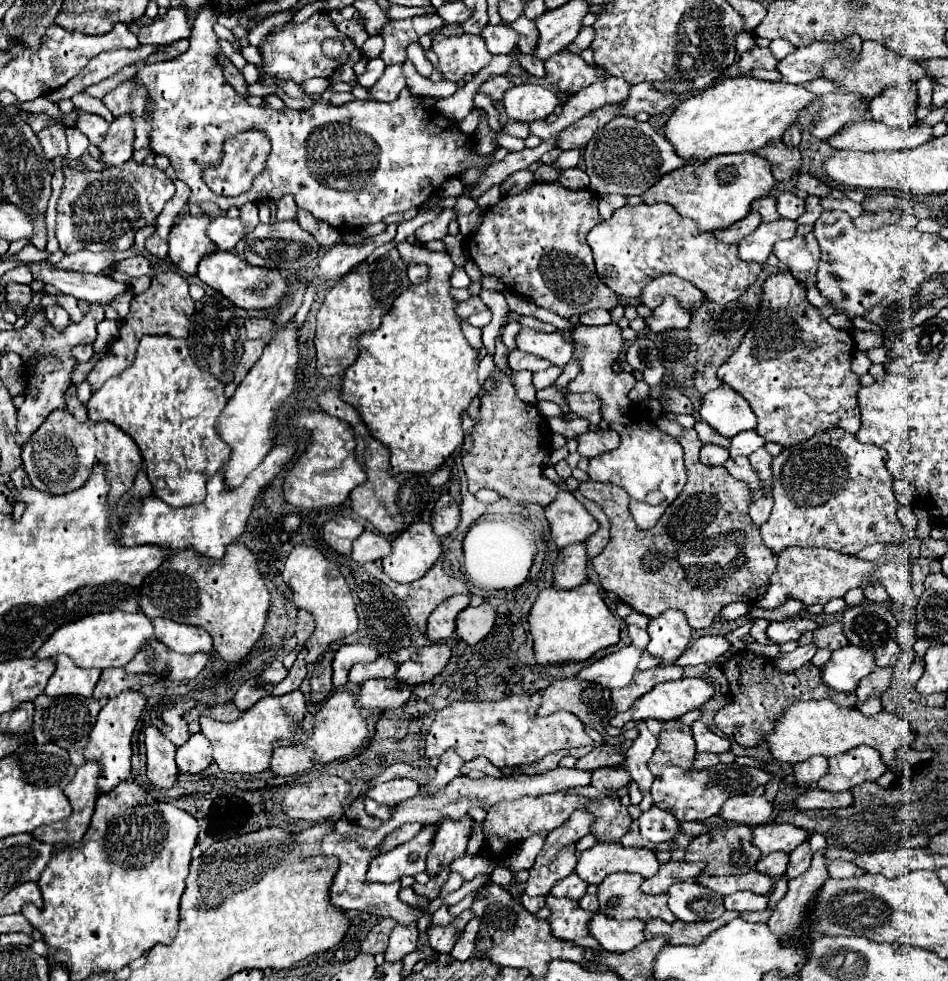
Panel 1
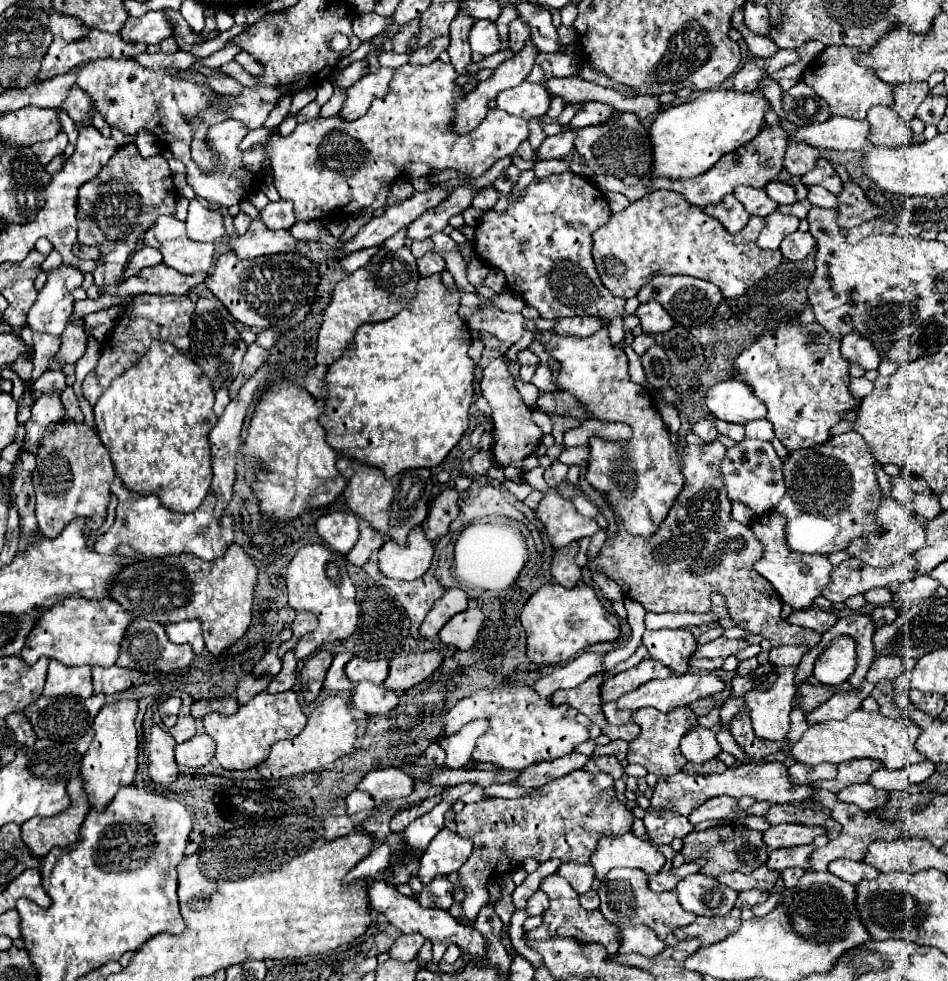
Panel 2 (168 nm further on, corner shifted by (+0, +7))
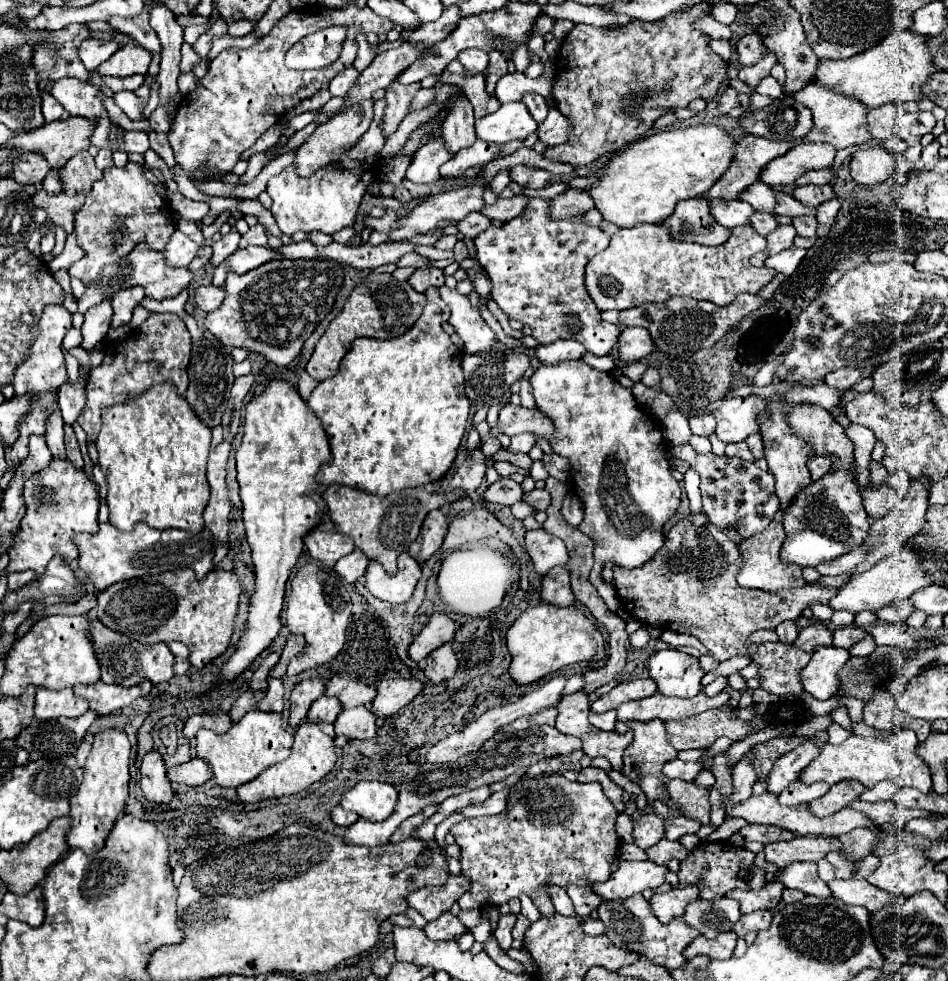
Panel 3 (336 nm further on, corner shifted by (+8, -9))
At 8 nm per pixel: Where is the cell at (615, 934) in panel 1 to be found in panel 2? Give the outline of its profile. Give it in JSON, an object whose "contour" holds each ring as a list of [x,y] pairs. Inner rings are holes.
{"contour":[[[634,926],[634,928],[622,928],[622,944],[618,954],[642,954],[642,956],[658,956],[664,952],[666,944],[654,936],[654,932],[648,926]]]}

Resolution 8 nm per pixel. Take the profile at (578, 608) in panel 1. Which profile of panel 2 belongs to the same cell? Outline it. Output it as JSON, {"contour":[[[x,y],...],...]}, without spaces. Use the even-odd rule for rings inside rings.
{"contour":[[[544,584],[522,608],[520,622],[526,630],[526,654],[534,664],[562,664],[596,642],[612,642],[620,636],[618,618],[602,606],[596,592],[586,584],[572,590],[560,584]]]}

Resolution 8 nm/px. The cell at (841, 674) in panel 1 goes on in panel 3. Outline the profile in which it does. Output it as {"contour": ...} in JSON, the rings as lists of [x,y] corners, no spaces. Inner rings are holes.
{"contour":[[[836,646],[818,648],[802,672],[804,690],[810,692],[816,700],[832,698],[840,688],[838,672],[844,668],[848,658],[850,654],[844,648]]]}

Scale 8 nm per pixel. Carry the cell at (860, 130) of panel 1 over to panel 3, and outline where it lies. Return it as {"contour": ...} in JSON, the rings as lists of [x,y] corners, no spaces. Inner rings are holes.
{"contour":[[[802,142],[784,156],[772,160],[768,168],[764,168],[764,182],[768,186],[784,186],[792,184],[796,176],[802,176],[810,170],[830,168],[836,156],[836,148],[828,142]]]}

